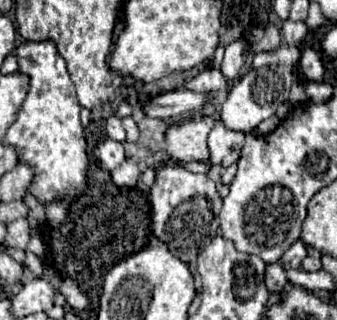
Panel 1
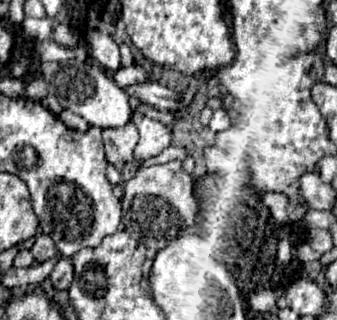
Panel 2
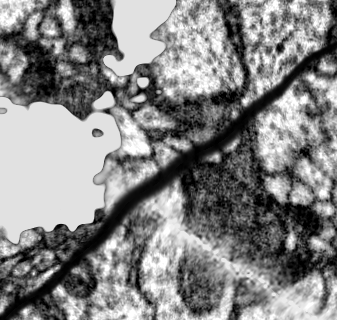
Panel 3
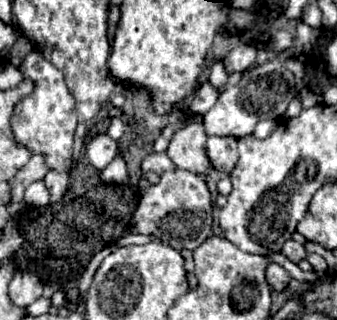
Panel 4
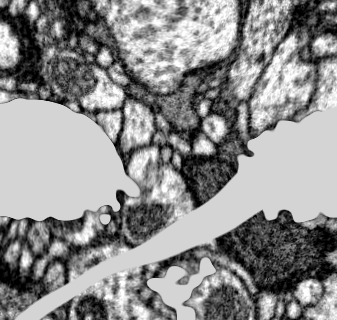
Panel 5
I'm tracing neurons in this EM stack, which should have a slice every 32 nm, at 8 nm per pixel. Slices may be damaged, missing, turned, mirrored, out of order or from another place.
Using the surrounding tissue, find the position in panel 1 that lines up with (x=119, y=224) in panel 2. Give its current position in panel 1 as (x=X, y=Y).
(x=220, y=227)

